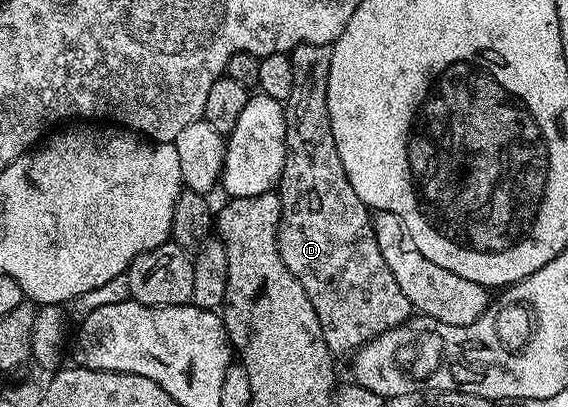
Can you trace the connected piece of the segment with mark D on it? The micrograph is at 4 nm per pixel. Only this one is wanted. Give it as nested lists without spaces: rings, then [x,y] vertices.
[[[298,44],[288,53],[292,62],[292,94],[284,102],[287,134],[286,157],[281,179],[276,184],[282,217],[278,223],[280,258],[294,270],[294,277],[305,287],[321,321],[324,342],[332,354],[353,354],[382,332],[392,330],[409,320],[412,309],[404,298],[388,262],[376,246],[371,209],[358,197],[346,177],[336,142],[332,138],[330,115],[326,105],[330,48],[325,44]]]

